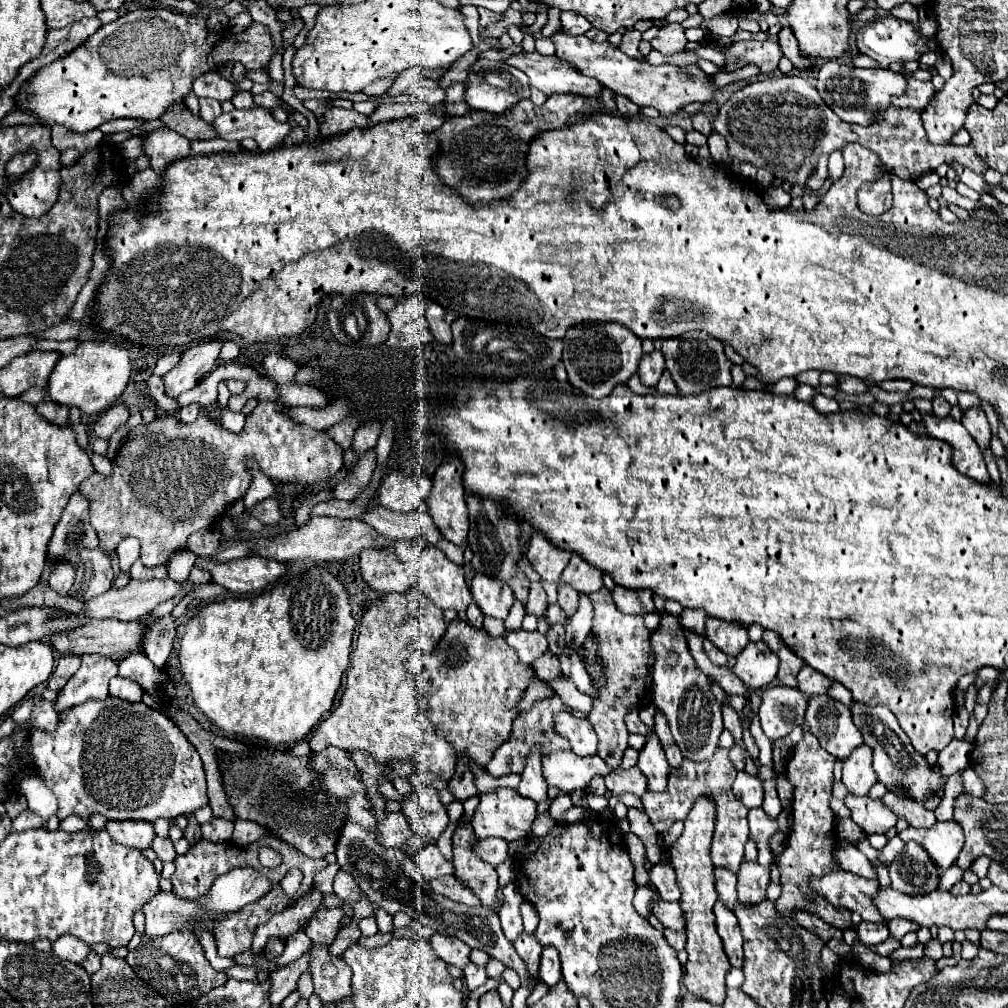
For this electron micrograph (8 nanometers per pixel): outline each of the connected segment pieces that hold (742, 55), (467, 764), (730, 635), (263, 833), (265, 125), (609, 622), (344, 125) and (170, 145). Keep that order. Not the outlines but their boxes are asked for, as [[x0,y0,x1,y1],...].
[[722,42,782,72],[448,754,478,802],[704,618,748,656],[232,820,270,846],[214,108,292,150],[590,588,652,766],[320,108,368,138],[144,128,190,174]]

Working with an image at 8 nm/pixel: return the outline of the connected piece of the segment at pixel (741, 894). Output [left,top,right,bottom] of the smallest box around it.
[738,860,770,904]

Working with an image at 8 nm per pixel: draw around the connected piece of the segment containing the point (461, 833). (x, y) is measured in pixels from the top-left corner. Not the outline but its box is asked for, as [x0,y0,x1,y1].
[454,826,498,914]

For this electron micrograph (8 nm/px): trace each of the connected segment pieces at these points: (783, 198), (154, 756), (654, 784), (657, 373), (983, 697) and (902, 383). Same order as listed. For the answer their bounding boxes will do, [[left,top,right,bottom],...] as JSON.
[[764,188,790,208],[28,696,208,820],[636,728,668,792],[638,350,666,386],[976,681,998,705],[880,380,914,392]]

